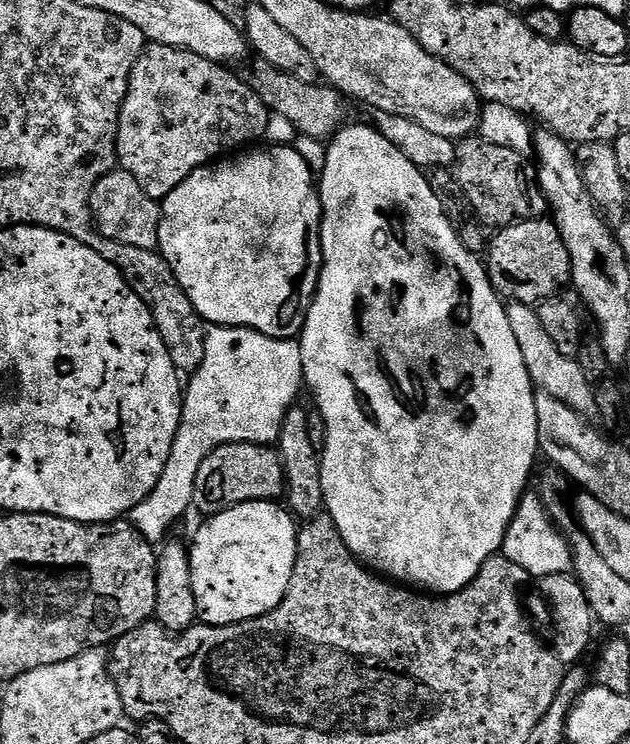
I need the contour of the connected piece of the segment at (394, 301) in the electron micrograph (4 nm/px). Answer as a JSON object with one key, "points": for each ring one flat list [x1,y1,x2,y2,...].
{"points":[[349,123,349,124,348,124,348,125,347,125,347,126,345,126,345,127,343,127,343,128,341,128,341,129,340,129,340,131,339,131,339,132,337,132,337,133,336,133,336,135,335,135,335,136,333,136,333,137,331,137,331,140,330,140,330,143,329,143,329,144,332,144,332,145,330,145,330,146,329,146,329,148,328,148,328,157,326,157,326,158,325,158,325,160,324,160,324,173,322,173,322,174,321,174,321,173,319,173,319,176,318,176,318,187,319,187,319,190,320,190,320,205,321,205,321,206,322,206,322,210,323,210,323,211,324,211,324,217,323,217,323,218,322,218,322,222,321,222,321,223,320,223,320,245,321,245,321,246,322,246,322,258,323,258,323,259,324,259,324,264,323,264,323,265,322,265,322,267,320,267,320,281,319,281,319,282,318,282,318,286,317,286,317,287,316,287,316,297,314,297,314,298,313,298,313,300,312,300,312,305,311,305,311,306,310,306,310,310,309,310,309,311,308,311,308,317,307,317,307,318,306,318,306,322,305,322,305,323,304,323,304,330,303,330,303,332,301,332,301,333,300,333,300,335,299,335,299,337,298,337,298,343,299,343,299,346,300,346,300,349,301,349,301,350,302,350,302,366,303,366,303,367,304,367,304,383,305,383,305,385,306,385,306,388,307,388,307,391,309,391,309,390,310,390,310,391,312,391,312,396,313,396,313,398,314,398,314,399,316,399,316,408,317,408,317,410,318,410,318,411,320,411,320,416,321,416,321,418,322,418,322,419,324,419,324,432,325,432,325,436,324,436,324,448,323,448,323,444,322,444,322,455,321,455,321,458,320,458,320,473,321,473,321,474,322,474,322,494,323,494,323,495,324,495,324,508,325,508,325,509,326,509,326,516,327,516,327,519,329,519,329,520,332,520,332,521,333,521,333,522,334,522,334,526,338,526,338,534,339,534,339,535,340,535,340,537,342,537,342,539,344,539,344,541,345,541,345,542,346,542,346,546,347,546,347,547,348,547,348,549,350,549,350,551,351,551,351,552,352,552,352,554,353,554,353,556,355,556,355,557,356,557,356,559,357,559,357,560,359,560,359,561,360,561,360,563,361,563,361,564,363,564,363,565,365,565,365,566,367,566,367,567,368,567,368,568,369,568,369,569,371,569,371,571,373,571,373,572,375,572,375,573,377,573,377,574,379,574,379,575,381,575,381,576,383,576,383,577,385,577,385,578,391,578,391,579,392,579,392,580,393,580,393,581,395,581,395,583,397,583,397,584,399,584,399,585,401,585,401,586,411,586,411,587,412,587,412,588,413,588,413,589,416,589,416,590,427,590,427,591,428,591,428,592,429,592,429,593,432,593,432,594,439,594,439,595,442,595,442,596,448,596,448,595,450,595,450,594,451,594,451,592,461,592,461,590,463,590,463,588,464,588,464,587,465,587,465,586,467,586,467,585,468,585,468,583,470,583,470,582,471,582,471,580,473,580,473,578,474,578,474,577,476,577,476,575,477,575,477,574,478,574,478,570,482,570,482,566,483,566,483,565,484,565,484,564,485,564,485,562,487,562,487,561,488,561,488,559,490,559,490,557,492,557,492,556,495,556,495,555,497,555,497,552,498,552,498,528,497,528,497,532,496,532,496,512,505,512,505,514,511,514,511,513,513,513,513,512,515,512,515,510,516,510,516,507,517,507,517,506,519,506,519,505,520,505,520,498,521,498,521,496,523,496,523,495,524,495,524,493,525,493,525,491,526,491,526,489,527,489,527,488,528,488,528,487,529,487,529,484,528,484,528,479,530,479,530,478,531,478,531,476,532,476,532,467,534,467,534,466,535,466,535,464,536,464,536,456,537,456,537,460,538,460,538,453,539,453,539,452,540,452,540,435,539,435,539,434,538,434,538,410,537,410,537,409,536,409,536,394,537,394,537,389,536,389,536,388,535,388,535,387,534,387,534,385,533,385,533,382,532,382,532,379,531,379,531,378,530,378,530,374,529,374,529,373,528,373,528,371,527,371,527,370,526,370,526,362,525,362,525,361,524,361,524,359,523,359,523,358,522,358,522,350,518,350,518,341,517,341,517,340,516,340,516,339,515,339,515,338,514,338,514,330,510,330,510,318,509,318,509,317,508,317,508,309,507,309,507,307,506,307,506,304,505,304,505,301,504,301,504,300,503,300,503,299,502,299,502,297,501,297,501,295,500,295,500,293,499,293,499,292,497,292,497,291,496,291,496,289,495,289,495,288,493,288,493,287,492,287,492,283,491,283,491,282,490,282,490,278,489,278,489,277,488,277,488,269,487,269,487,267,486,267,486,264,485,264,485,261,484,261,484,260,483,260,483,259,481,259,481,257,480,257,480,256,479,256,479,255,477,255,477,253,475,253,475,252,472,252,472,251,470,251,470,249,469,249,469,248,467,248,467,247,466,247,466,245,464,245,464,243,462,243,462,241,460,241,460,233,459,233,459,232,457,232,457,231,456,231,456,228,455,228,455,226,453,226,453,224,452,224,452,223,451,223,451,222,450,222,450,218,449,218,449,217,448,217,448,216,447,216,447,214,445,214,445,212,444,212,444,211,443,211,443,210,442,210,442,202,438,202,438,194,434,194,434,190,430,190,430,182,429,182,429,181,428,181,428,177,427,177,427,175,425,175,425,173,424,173,424,172,423,172,423,171,422,171,422,170,421,170,421,169,420,169,420,168,419,168,419,167,418,167,418,166,414,166,414,162,410,162,410,158,406,158,406,154,402,154,402,153,401,153,401,152,399,152,399,151,398,151,398,150,394,150,394,146,390,146,390,142,386,142,386,138,382,138,382,134,381,134,381,133,380,133,380,132,379,132,379,130,377,130,377,129,376,129,376,127,375,127,375,126,369,126,369,125,368,125,368,124,367,124,367,123,365,123,365,124,366,124,366,125,364,125,364,124,352,124,352,125,351,125,351,124,352,124,352,123]]}

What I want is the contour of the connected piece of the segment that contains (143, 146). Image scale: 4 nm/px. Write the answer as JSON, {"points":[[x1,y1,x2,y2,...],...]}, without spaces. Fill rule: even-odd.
{"points":[[149,43,130,74,128,93,120,111,122,168,138,178,150,198,163,201,194,169,213,163,229,152,261,141,270,127,270,109,252,90,247,79,232,73,231,67,165,44]]}

